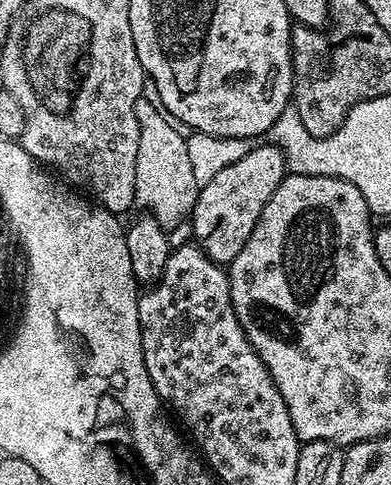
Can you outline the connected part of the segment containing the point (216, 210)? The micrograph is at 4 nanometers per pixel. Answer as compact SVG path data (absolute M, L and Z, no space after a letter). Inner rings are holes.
M274 145L267 147L252 146L237 161L225 165L213 181L199 187L199 196L189 216L194 242L207 256L220 265L229 265L241 253L253 225L261 217L261 209L273 197L277 185L281 185L283 176L288 174L287 162L283 150Z

